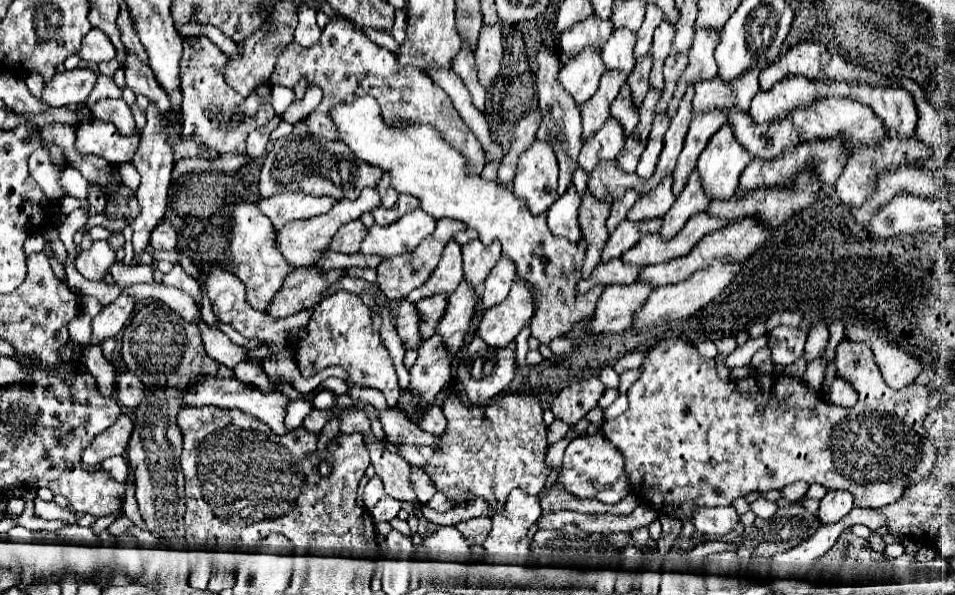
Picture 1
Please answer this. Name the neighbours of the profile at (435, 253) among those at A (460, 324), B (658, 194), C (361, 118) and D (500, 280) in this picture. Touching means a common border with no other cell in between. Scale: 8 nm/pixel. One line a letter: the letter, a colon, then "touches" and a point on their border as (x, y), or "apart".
A: apart
B: apart
C: touches (454, 219)
D: apart

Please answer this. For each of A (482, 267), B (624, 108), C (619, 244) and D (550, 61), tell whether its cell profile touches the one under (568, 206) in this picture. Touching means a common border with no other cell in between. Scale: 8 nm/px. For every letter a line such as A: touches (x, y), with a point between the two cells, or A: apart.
A: apart
B: apart
C: apart
D: touches (566, 190)

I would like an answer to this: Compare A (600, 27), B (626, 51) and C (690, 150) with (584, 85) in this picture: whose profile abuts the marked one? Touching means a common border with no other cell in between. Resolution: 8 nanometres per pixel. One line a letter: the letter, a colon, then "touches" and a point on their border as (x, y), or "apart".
A: touches (584, 48)
B: touches (603, 60)
C: apart

